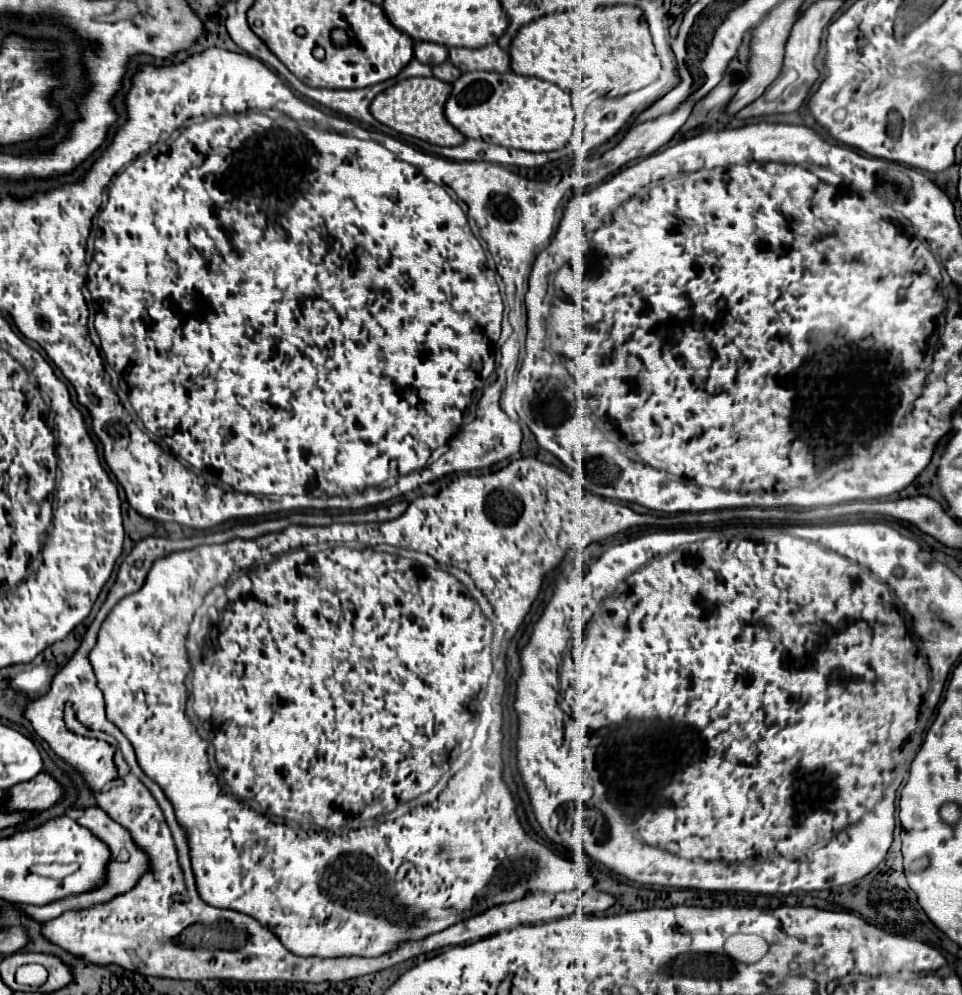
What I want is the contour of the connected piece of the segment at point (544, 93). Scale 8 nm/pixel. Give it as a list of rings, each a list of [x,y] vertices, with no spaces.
[[[469,71],[455,83],[445,103],[447,121],[469,139],[523,149],[523,151],[555,151],[561,149],[573,131],[571,95],[553,83],[537,77],[521,77],[513,71]]]

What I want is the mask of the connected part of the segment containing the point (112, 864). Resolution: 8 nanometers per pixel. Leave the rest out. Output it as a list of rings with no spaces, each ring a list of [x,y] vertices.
[[[93,833],[97,839],[101,839],[109,851],[111,851],[111,859],[109,859],[109,865],[107,865],[107,873],[105,873],[105,885],[103,887],[97,887],[97,889],[91,889],[87,893],[79,893],[79,895],[69,895],[65,899],[59,899],[59,901],[53,901],[53,903],[47,903],[43,907],[37,907],[37,905],[15,905],[19,911],[23,911],[27,917],[31,919],[37,919],[37,921],[49,921],[49,919],[55,919],[57,915],[61,915],[63,911],[69,911],[69,909],[85,909],[85,907],[91,907],[95,903],[103,903],[103,901],[109,901],[113,899],[115,895],[119,893],[125,893],[129,891],[129,887],[133,887],[133,883],[137,883],[137,875],[145,873],[149,869],[149,859],[145,859],[145,853],[143,851],[137,851],[137,847],[133,847],[133,841],[129,839],[127,833]]]

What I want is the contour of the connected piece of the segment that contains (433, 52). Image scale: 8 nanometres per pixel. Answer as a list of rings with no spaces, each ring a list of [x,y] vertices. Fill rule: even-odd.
[[[415,43],[413,53],[417,61],[431,65],[431,67],[447,61],[447,47],[441,47],[439,43]]]

